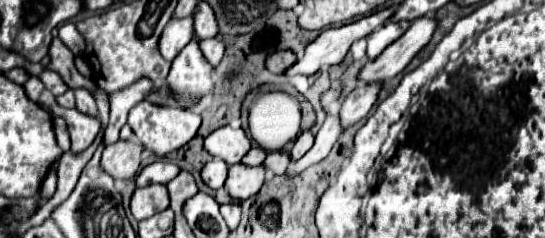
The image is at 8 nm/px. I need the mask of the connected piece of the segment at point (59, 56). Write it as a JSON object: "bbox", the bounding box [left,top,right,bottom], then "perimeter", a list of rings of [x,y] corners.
{"bbox":[48,39,98,93],"perimeter":[[[54,39],[50,45],[50,65],[48,67],[58,71],[70,89],[82,87],[82,89],[88,89],[90,93],[94,93],[94,89],[98,89],[96,81],[78,73],[76,65],[74,65],[72,51],[60,39]]]}

